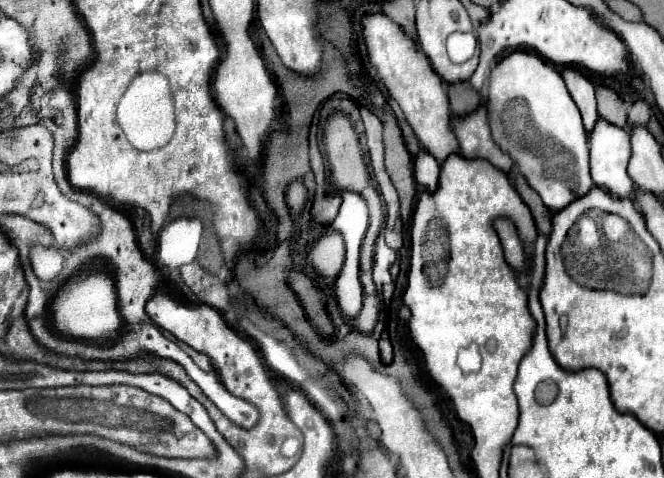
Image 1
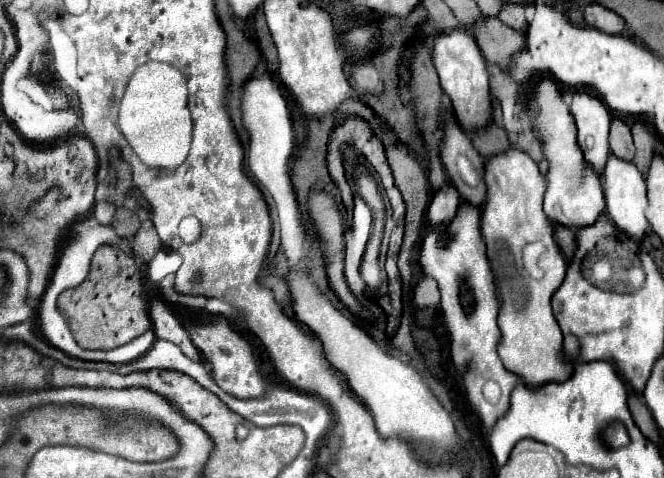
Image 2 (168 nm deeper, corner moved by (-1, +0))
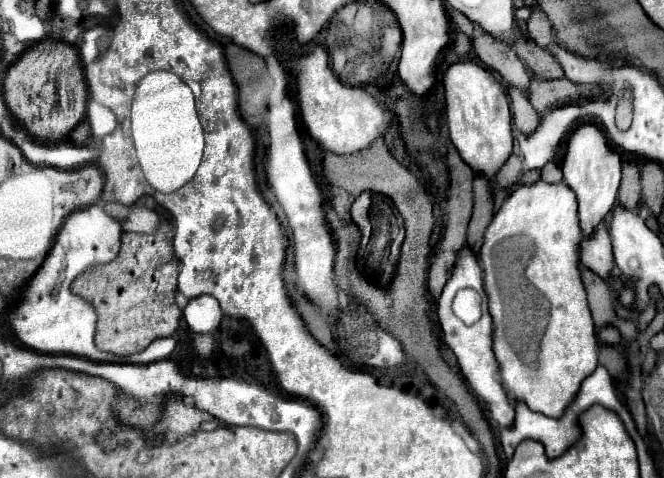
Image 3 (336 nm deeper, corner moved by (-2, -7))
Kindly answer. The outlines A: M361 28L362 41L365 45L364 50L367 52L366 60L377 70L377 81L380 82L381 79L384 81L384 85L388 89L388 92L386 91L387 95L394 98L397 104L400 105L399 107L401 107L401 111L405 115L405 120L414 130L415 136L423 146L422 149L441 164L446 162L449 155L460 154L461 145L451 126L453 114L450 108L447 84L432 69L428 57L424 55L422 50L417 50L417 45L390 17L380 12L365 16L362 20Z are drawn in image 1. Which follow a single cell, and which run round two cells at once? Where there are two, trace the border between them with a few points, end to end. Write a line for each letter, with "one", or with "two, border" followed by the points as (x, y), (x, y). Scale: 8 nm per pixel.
A: one

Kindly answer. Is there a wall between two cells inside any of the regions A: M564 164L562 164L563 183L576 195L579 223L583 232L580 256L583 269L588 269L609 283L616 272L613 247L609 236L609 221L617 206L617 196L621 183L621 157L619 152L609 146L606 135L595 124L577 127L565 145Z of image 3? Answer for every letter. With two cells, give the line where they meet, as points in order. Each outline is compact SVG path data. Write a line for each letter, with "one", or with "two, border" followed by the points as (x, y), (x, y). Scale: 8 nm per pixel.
A: two, border (607, 226), (602, 224), (592, 235), (583, 237)

